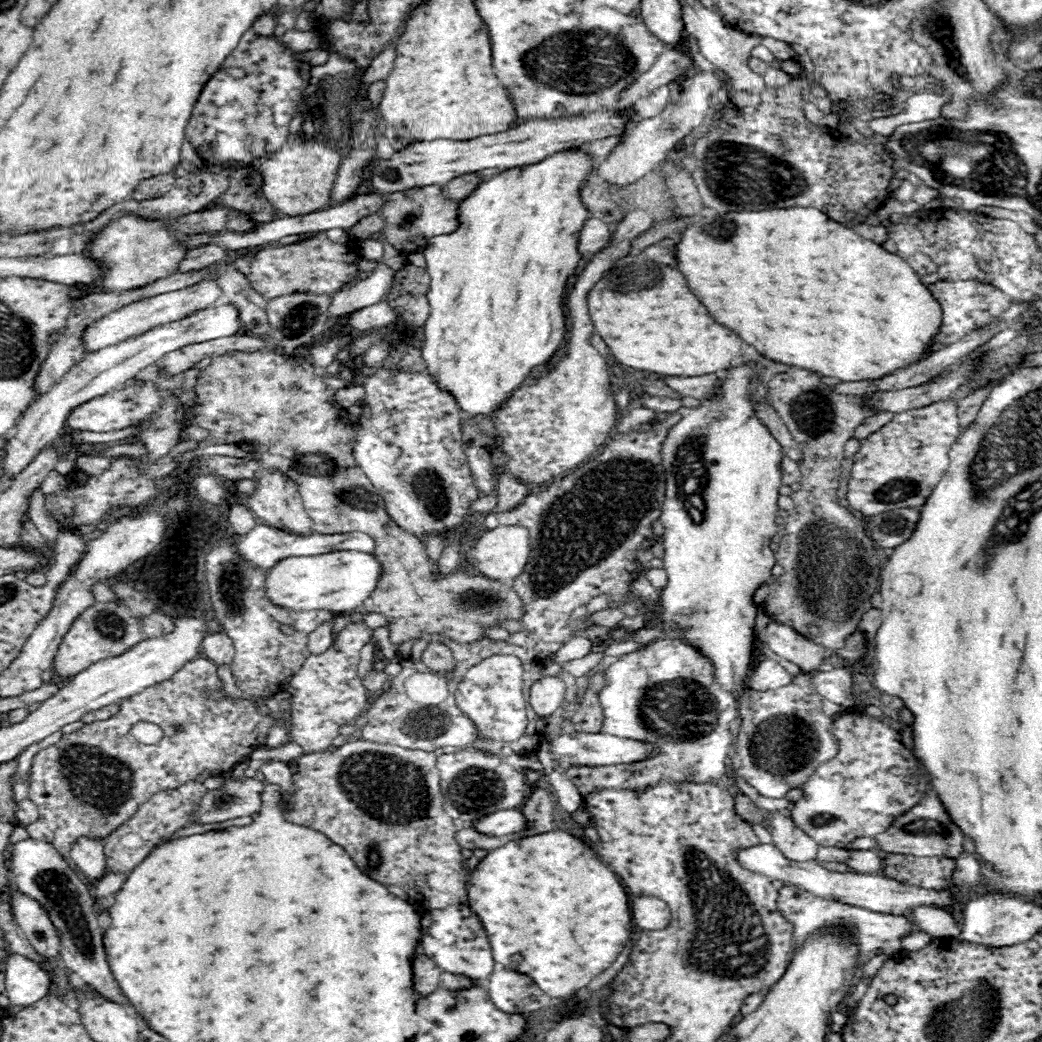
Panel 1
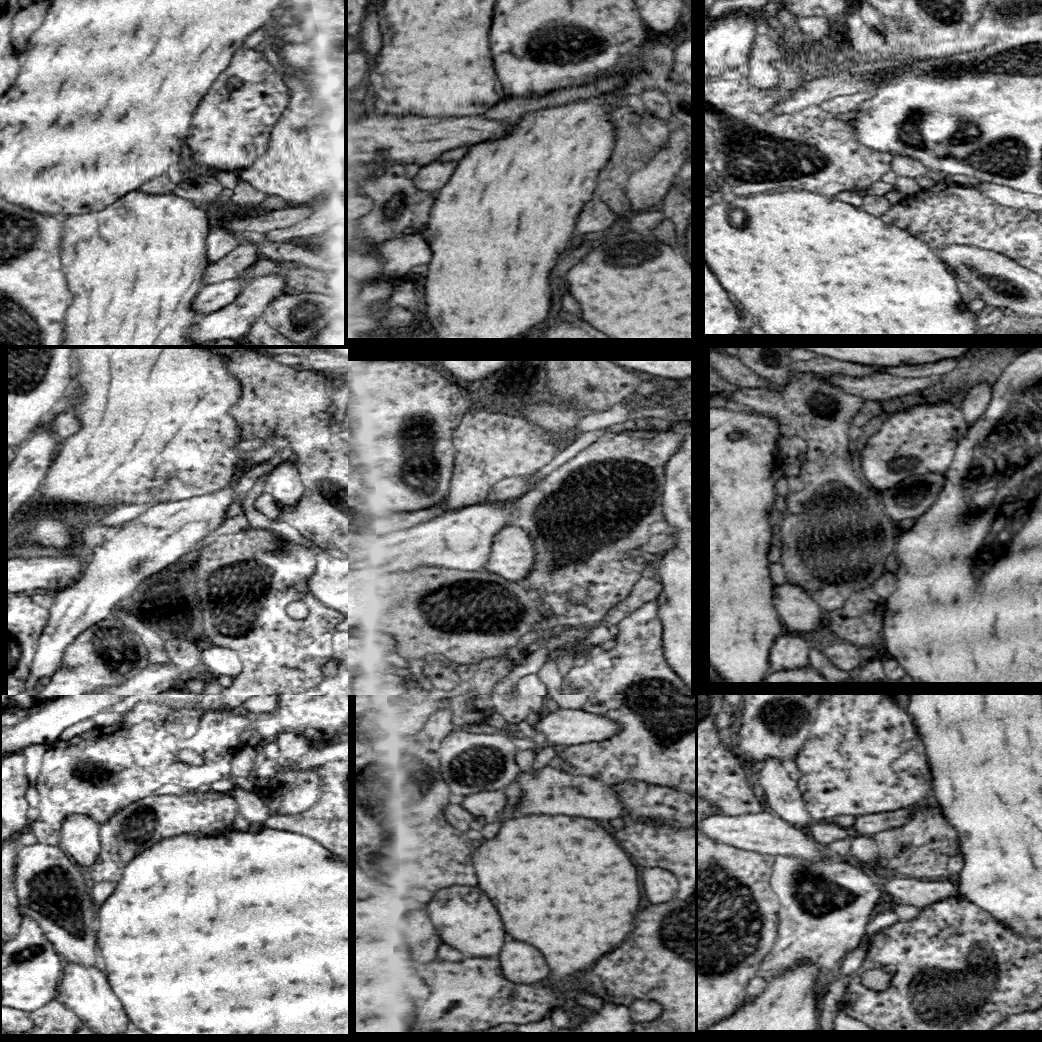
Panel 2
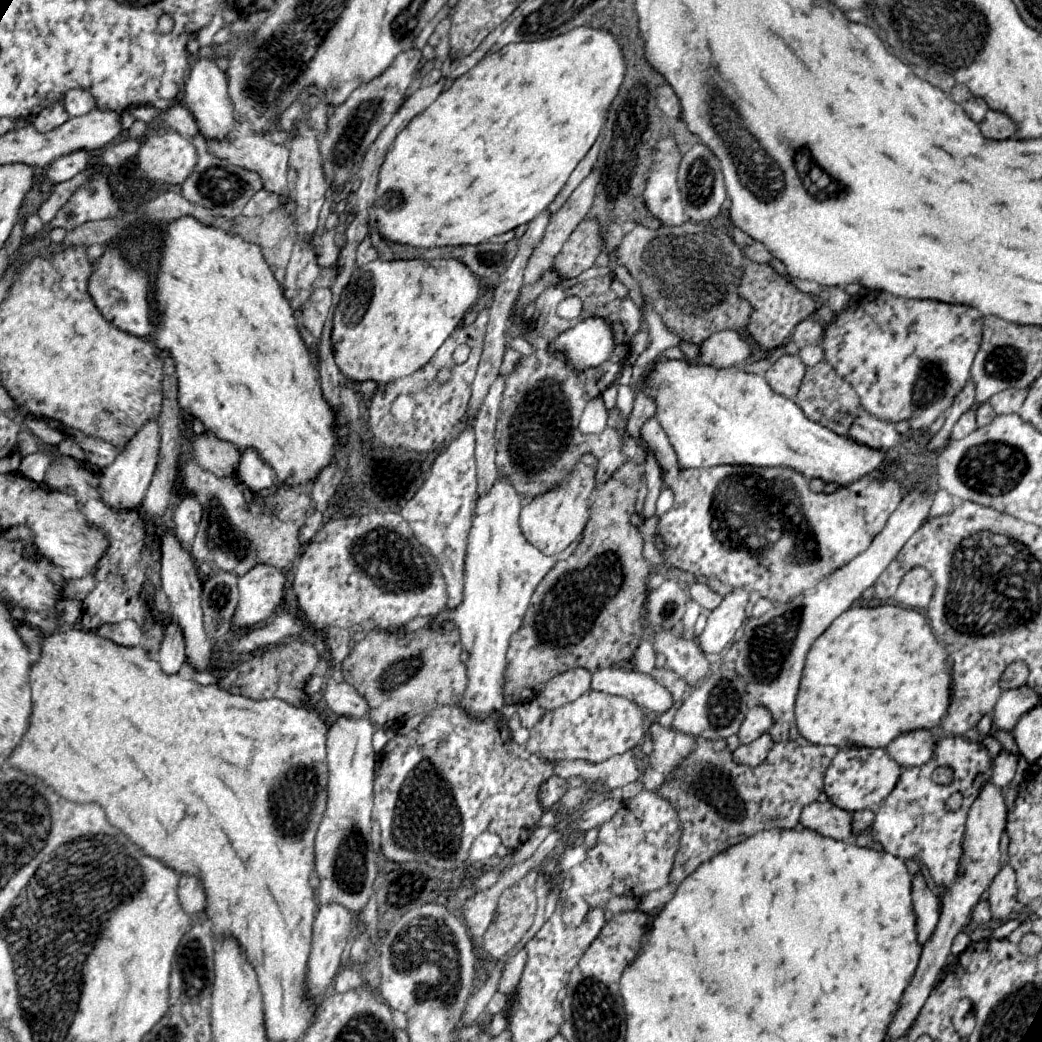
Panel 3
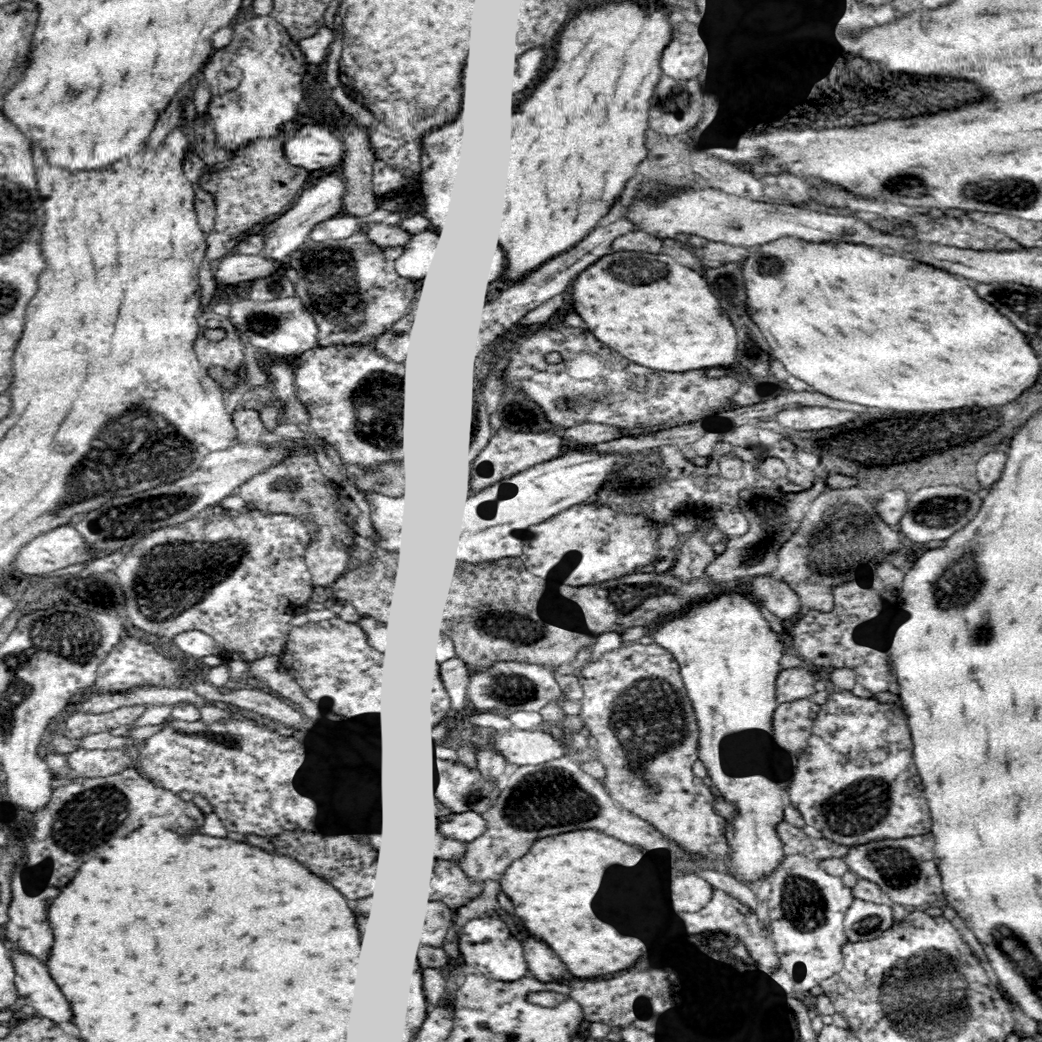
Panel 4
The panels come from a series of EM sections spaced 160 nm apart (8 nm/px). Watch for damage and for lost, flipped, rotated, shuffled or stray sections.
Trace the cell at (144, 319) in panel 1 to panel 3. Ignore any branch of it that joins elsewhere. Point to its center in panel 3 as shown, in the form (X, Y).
(172, 653)

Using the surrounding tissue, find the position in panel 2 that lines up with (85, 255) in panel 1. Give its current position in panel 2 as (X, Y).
(82, 263)

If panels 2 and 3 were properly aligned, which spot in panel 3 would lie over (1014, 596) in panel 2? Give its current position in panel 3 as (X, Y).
(841, 151)

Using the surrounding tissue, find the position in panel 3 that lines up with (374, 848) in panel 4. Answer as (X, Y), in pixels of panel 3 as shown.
(750, 788)

